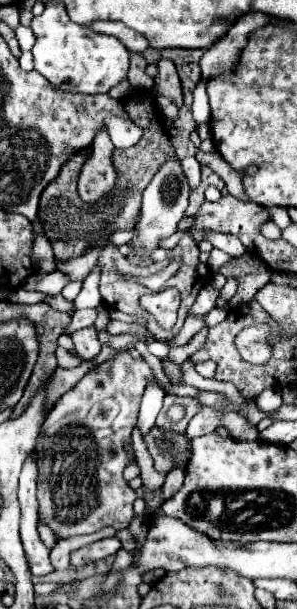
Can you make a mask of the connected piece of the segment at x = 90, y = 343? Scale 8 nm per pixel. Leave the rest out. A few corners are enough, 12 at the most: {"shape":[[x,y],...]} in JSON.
{"shape":[[93,327],[73,333],[77,355],[85,361],[101,353]]}

